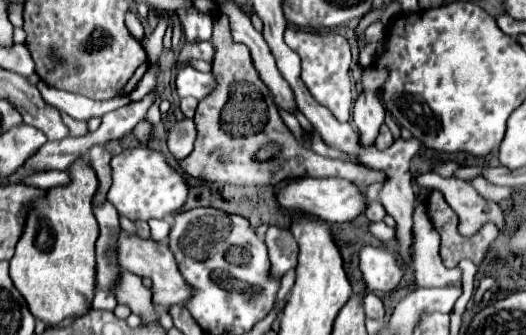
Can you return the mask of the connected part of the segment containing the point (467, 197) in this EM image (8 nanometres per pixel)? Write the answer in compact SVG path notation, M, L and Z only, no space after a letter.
M428 171L416 177L416 185L434 187L444 193L448 205L454 209L454 213L460 219L458 231L462 237L470 237L472 233L476 235L476 231L480 231L486 223L496 223L500 231L506 231L506 221L498 203L480 197L470 183L462 179L444 179Z

